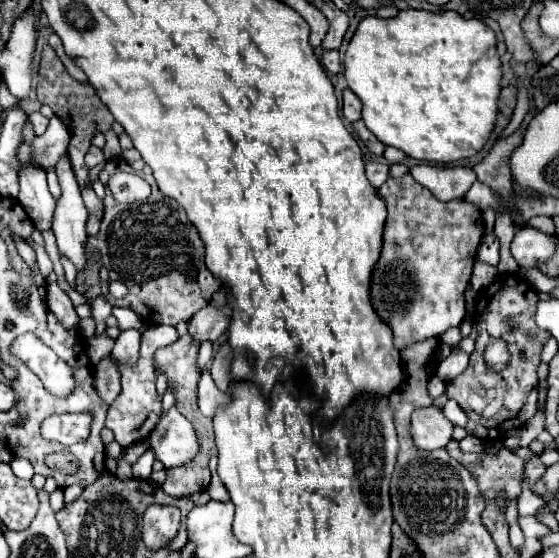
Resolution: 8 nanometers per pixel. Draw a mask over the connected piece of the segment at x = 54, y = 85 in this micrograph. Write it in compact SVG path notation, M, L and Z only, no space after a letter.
M44 46L44 50L42 50L42 60L40 60L40 70L38 70L38 100L42 104L48 104L56 112L56 116L72 132L68 154L70 154L70 160L72 160L76 180L78 180L80 186L84 186L88 182L88 168L84 166L84 154L90 148L92 134L94 132L104 132L112 126L114 118L112 118L110 110L106 110L106 104L102 104L98 100L98 94L94 92L92 84L78 82L68 74L68 70L60 62L58 54L50 46Z

